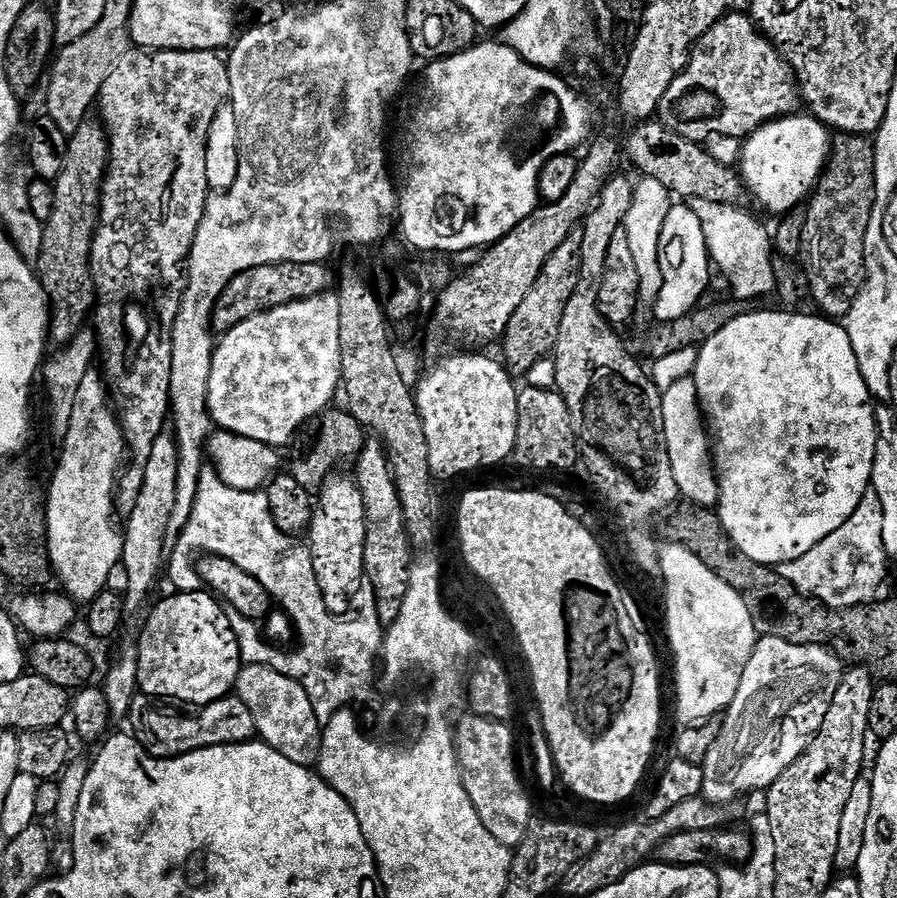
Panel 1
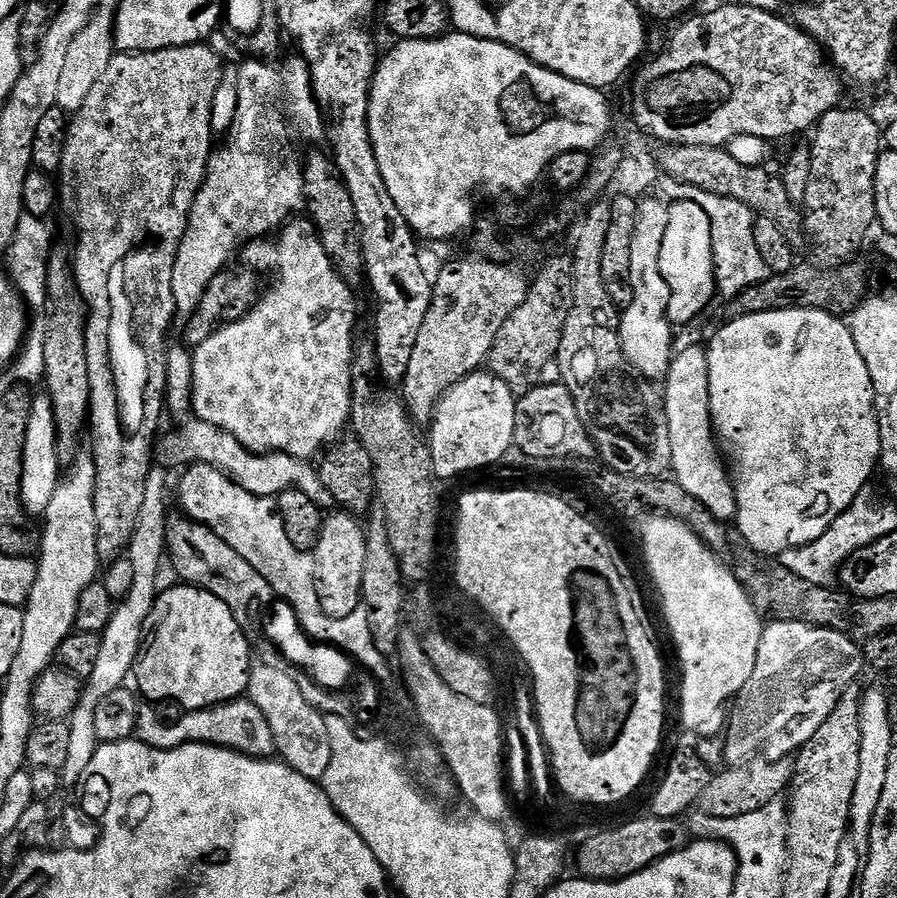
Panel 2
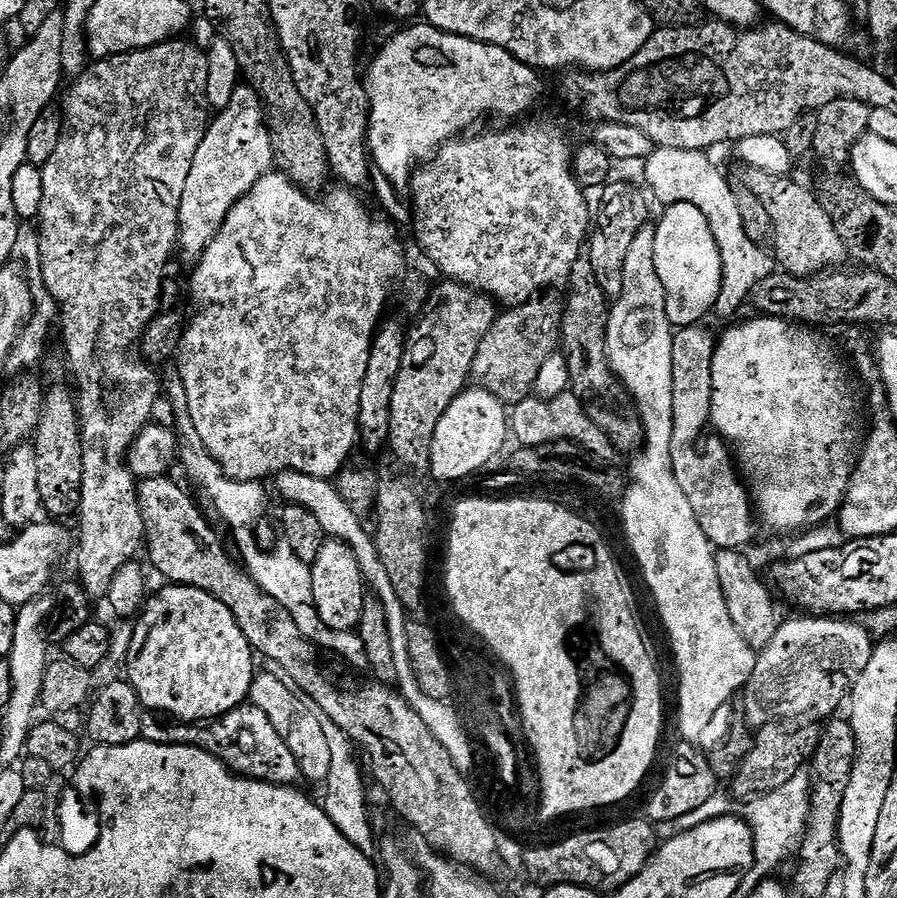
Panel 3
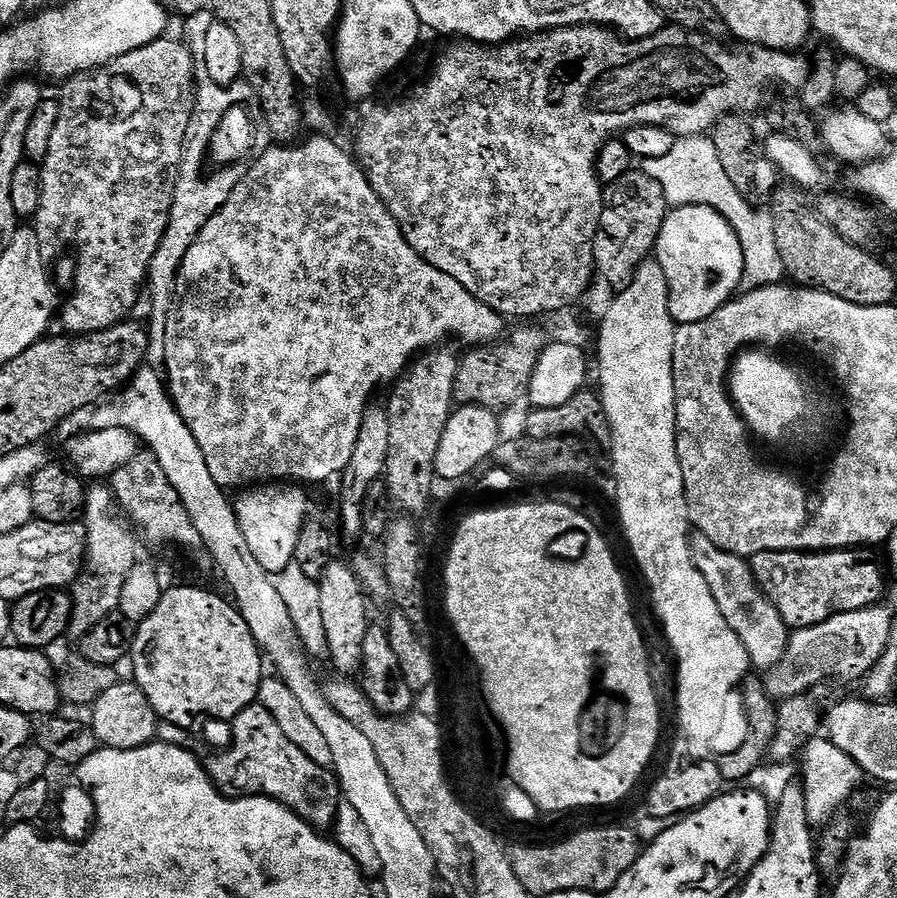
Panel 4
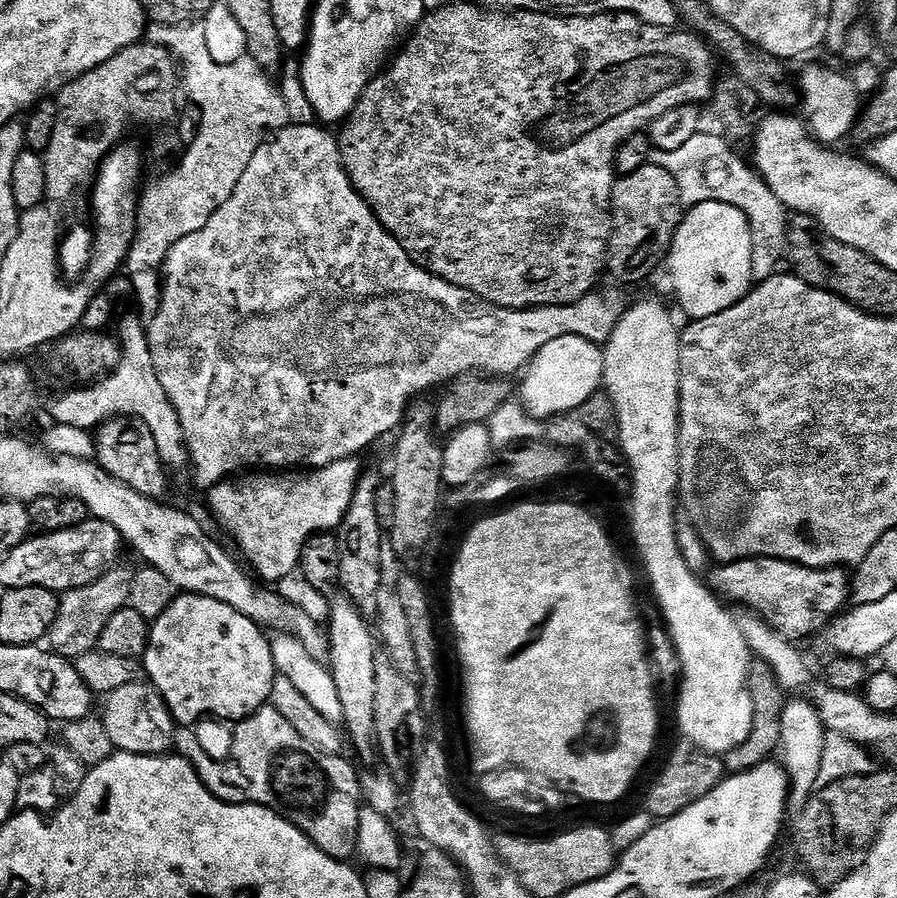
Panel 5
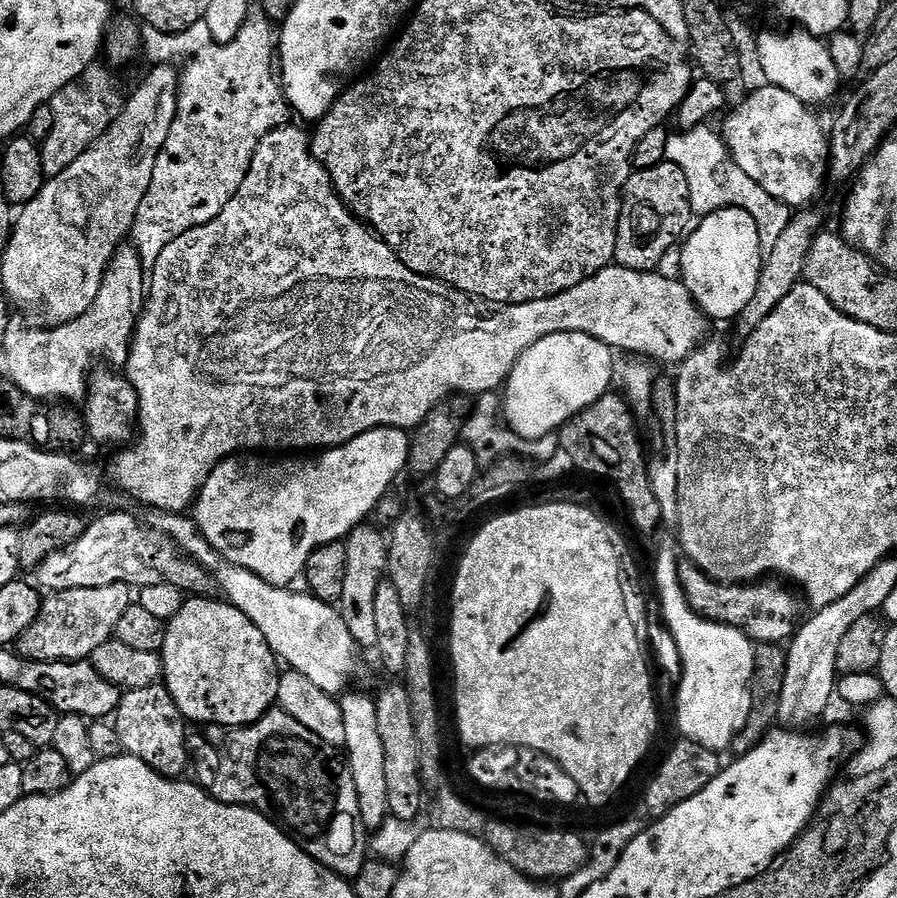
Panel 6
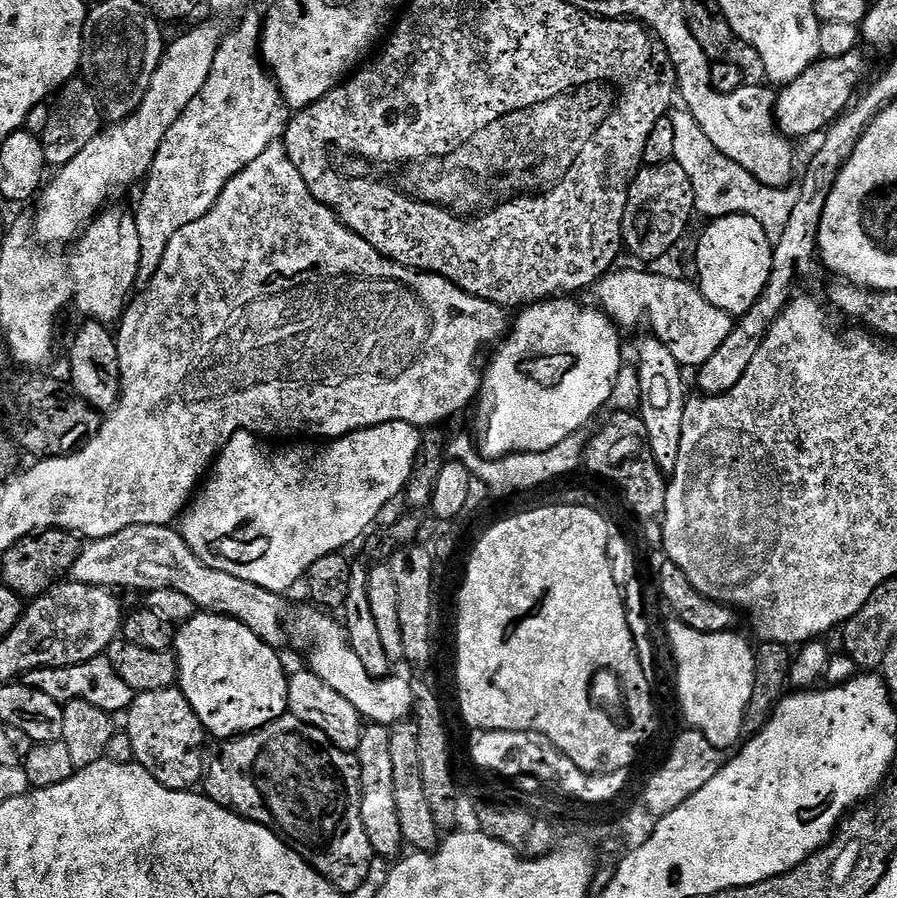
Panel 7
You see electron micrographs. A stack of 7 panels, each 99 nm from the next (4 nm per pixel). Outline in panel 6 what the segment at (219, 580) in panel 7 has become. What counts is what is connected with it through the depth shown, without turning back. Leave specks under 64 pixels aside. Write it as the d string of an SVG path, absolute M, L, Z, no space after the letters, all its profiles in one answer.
M112 512L96 521L93 519L78 542L70 542L70 546L44 557L35 565L35 572L35 583L49 593L115 584L128 584L133 590L169 584L178 586L185 594L208 594L214 588L207 568L181 554L177 545L159 531L143 528L126 512Z

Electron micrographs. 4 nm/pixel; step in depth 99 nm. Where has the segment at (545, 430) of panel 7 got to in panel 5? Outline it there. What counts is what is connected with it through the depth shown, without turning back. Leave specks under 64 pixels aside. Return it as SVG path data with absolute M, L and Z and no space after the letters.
M567 336L554 338L542 346L523 373L524 400L522 407L529 416L547 422L552 417L570 413L582 407L587 400L601 391L603 385L604 353L601 345L592 344L586 338Z

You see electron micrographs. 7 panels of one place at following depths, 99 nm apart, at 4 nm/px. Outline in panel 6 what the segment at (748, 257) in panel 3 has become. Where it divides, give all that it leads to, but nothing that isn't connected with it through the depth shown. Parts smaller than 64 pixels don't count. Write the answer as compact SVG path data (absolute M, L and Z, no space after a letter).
M698 124L692 126L696 128L689 127L680 131L680 134L671 133L667 140L666 162L677 165L686 174L687 186L690 187L691 208L695 215L705 216L725 207L746 210L758 225L760 248L767 255L774 250L779 235L792 221L793 211L787 204L778 202L776 198L767 194L758 182L747 177L746 172L729 154L723 137L708 126Z

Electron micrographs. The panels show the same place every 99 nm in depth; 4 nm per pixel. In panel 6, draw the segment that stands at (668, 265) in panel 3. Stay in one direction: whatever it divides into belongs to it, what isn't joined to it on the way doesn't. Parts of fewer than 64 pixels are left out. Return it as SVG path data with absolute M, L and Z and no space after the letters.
M734 207L718 209L699 222L687 233L679 249L679 275L705 316L713 321L735 321L746 310L750 298L754 298L760 271L764 269L766 255L760 248L758 225L746 210Z

